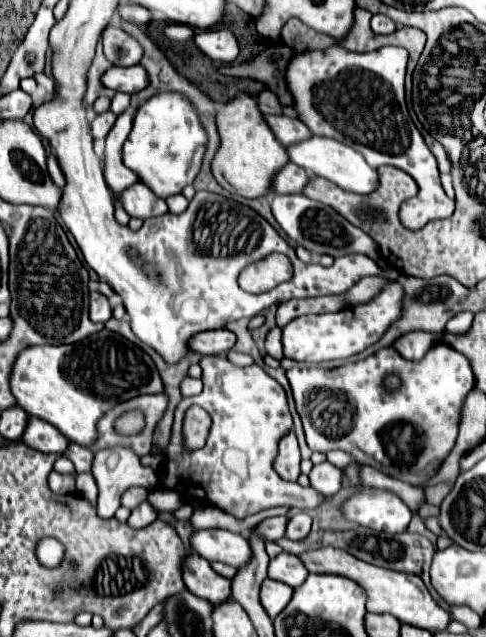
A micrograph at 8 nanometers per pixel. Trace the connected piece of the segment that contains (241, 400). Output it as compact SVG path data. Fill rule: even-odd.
M203 355L199 365L203 369L203 391L195 397L185 397L181 405L177 405L173 441L167 449L161 485L177 491L183 501L201 501L225 509L235 517L247 517L271 507L317 507L323 499L321 493L285 481L273 471L277 441L293 427L283 387L259 365L237 367L227 355ZM191 405L203 407L213 419L205 447L195 451L187 449L183 443L183 417ZM173 475L189 481L191 487L175 489Z

